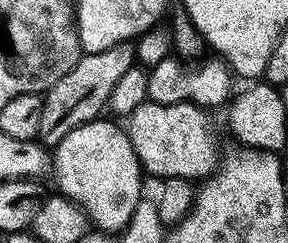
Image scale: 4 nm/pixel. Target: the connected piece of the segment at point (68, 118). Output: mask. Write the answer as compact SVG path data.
M132 42L115 44L110 46L110 50L81 55L70 74L58 78L58 82L54 82L54 86L43 93L42 123L38 126L39 143L49 150L55 149L62 138L70 134L70 130L78 130L78 126L97 119L107 109L110 94L121 81L122 74L135 64L136 46Z

